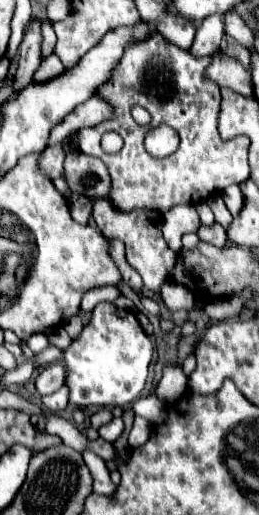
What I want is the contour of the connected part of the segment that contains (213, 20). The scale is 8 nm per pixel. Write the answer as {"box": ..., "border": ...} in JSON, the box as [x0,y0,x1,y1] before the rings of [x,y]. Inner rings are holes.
{"box":[190,17,224,55],"border":[[[207,17],[197,27],[194,43],[190,47],[192,55],[210,55],[220,49],[220,41],[224,35],[222,17]]]}

